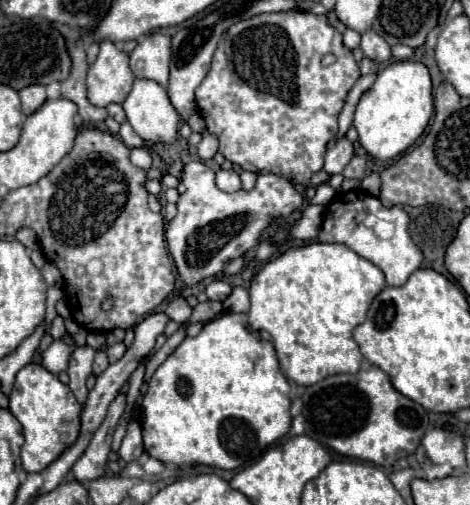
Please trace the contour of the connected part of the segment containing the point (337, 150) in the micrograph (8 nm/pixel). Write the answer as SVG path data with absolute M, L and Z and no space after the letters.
M343 136L341 140L333 142L325 154L325 170L329 174L341 174L343 168L349 164L349 160L353 158L355 150L353 150L353 144L349 142L347 136Z

